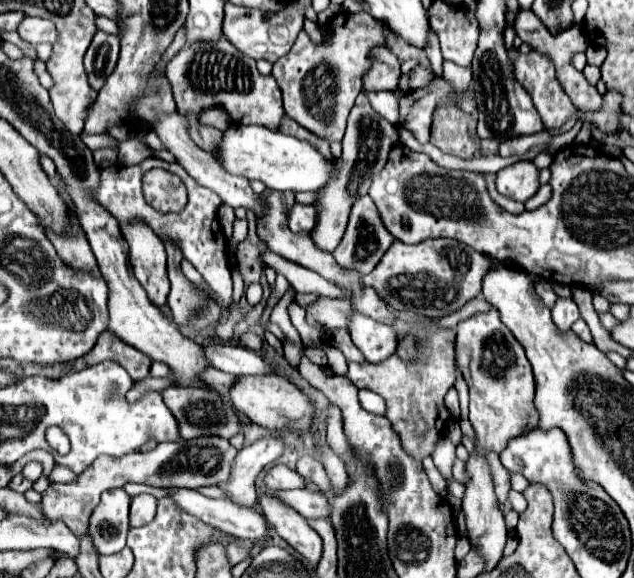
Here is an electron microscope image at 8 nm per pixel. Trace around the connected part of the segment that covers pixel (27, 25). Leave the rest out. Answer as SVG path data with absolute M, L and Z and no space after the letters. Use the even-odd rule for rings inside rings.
M25 17L17 29L23 41L31 45L39 43L55 43L57 41L57 27L53 27L51 21L41 19L41 17Z

